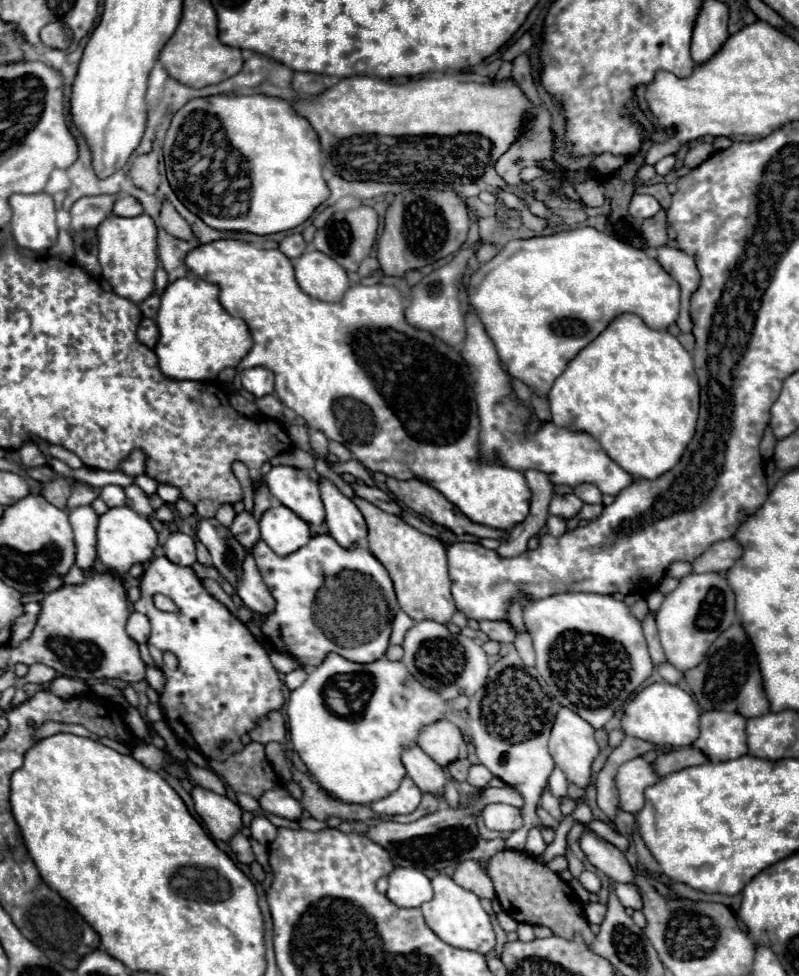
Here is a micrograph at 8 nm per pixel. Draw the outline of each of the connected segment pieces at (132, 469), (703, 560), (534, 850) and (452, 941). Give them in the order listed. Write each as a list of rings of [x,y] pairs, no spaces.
[[[134,451],[126,461],[122,461],[120,471],[130,477],[136,477],[144,473],[144,463],[146,463],[146,455],[142,451]]]
[[[734,539],[716,541],[716,545],[710,545],[700,557],[696,557],[696,561],[692,561],[692,571],[726,573],[740,555],[742,555],[742,547]]]
[[[532,827],[528,831],[528,841],[526,841],[526,849],[524,851],[528,855],[532,855],[532,857],[538,857],[544,851],[544,847],[546,847],[546,843],[544,843],[544,839],[540,835],[540,829],[538,827]]]
[[[436,875],[432,879],[432,887],[434,887],[434,899],[420,907],[422,915],[426,919],[426,925],[444,943],[448,943],[456,949],[468,949],[468,951],[476,951],[480,955],[492,953],[496,937],[494,937],[490,917],[480,905],[480,899],[474,893],[470,893],[470,891],[462,889],[460,885],[456,885],[448,875]]]

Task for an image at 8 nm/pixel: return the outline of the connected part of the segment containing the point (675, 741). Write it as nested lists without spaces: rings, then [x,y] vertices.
[[[652,683],[624,703],[622,731],[630,737],[644,739],[656,745],[664,743],[670,747],[686,747],[692,745],[700,735],[698,717],[700,717],[700,709],[696,701],[678,685]]]

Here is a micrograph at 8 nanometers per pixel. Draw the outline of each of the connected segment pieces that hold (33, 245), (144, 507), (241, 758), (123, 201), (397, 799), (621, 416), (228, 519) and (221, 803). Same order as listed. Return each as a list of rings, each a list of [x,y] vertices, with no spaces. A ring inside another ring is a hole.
[[[48,193],[12,195],[12,221],[10,231],[16,243],[28,251],[44,253],[56,243],[56,207]]]
[[[130,485],[124,491],[126,491],[126,497],[128,497],[126,505],[130,509],[136,509],[136,513],[140,513],[140,517],[148,517],[150,519],[150,515],[154,513],[154,509],[150,507],[148,495],[140,487],[136,487],[136,485]]]
[[[250,743],[244,747],[244,751],[232,755],[228,761],[210,761],[210,765],[216,775],[220,775],[236,793],[246,793],[254,799],[260,799],[264,791],[282,785],[280,777],[264,755],[264,745],[260,743]]]
[[[126,195],[126,197],[120,197],[116,201],[112,213],[114,215],[120,215],[120,217],[138,217],[138,215],[144,213],[144,207],[142,207],[142,203],[136,197]]]
[[[404,777],[404,781],[400,783],[400,787],[390,797],[374,801],[370,805],[370,809],[374,813],[386,815],[386,817],[400,815],[400,813],[412,813],[418,807],[420,799],[422,799],[420,789],[416,789],[416,785],[414,785],[414,781],[410,777]]]
[[[622,313],[568,363],[566,371],[548,391],[548,401],[556,425],[586,431],[596,437],[608,457],[632,477],[656,479],[680,461],[686,445],[694,437],[700,405],[698,391],[692,355],[680,345],[680,341],[668,331],[650,329],[636,315]]]
[[[222,505],[222,507],[218,509],[218,513],[216,513],[218,523],[220,523],[220,525],[224,525],[224,527],[230,527],[230,525],[232,525],[232,521],[234,521],[234,517],[236,517],[236,513],[234,513],[232,505]]]
[[[194,787],[192,799],[196,813],[202,817],[214,839],[230,841],[242,829],[242,809],[228,797],[216,795],[202,787]]]

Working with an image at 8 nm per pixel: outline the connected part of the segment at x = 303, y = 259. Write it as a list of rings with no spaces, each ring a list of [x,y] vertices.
[[[320,251],[300,255],[294,261],[294,269],[302,291],[320,301],[340,301],[350,287],[346,271]]]

